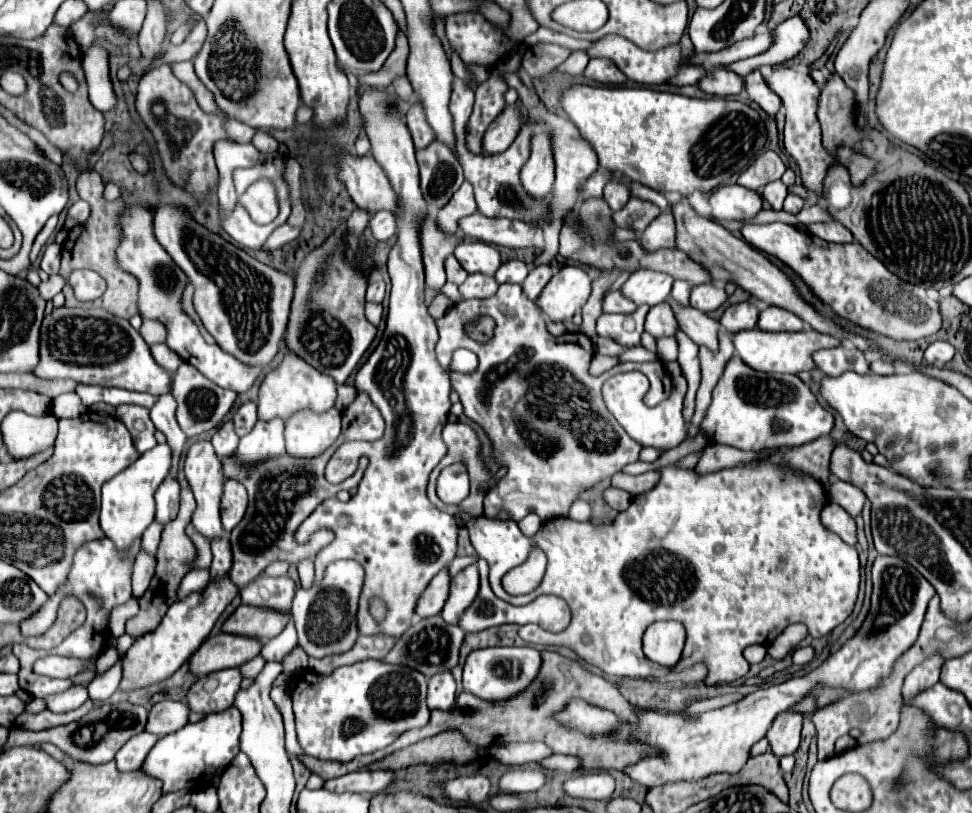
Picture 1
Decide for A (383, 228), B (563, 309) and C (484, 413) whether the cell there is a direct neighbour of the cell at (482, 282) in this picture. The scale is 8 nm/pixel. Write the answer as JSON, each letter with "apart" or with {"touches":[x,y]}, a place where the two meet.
{"A":"apart","B":"apart","C":{"touches":[482,298]}}

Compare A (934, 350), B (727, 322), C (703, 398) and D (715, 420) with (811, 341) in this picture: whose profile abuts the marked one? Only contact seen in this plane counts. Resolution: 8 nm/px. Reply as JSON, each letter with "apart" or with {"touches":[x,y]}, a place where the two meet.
{"A":"apart","B":{"touches":[743,331]},"C":{"touches":[733,344]},"D":{"touches":[760,370]}}

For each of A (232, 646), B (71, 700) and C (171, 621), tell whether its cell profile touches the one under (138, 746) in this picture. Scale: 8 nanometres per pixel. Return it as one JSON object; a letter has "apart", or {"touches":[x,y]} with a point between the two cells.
{"A":"apart","B":"apart","C":"apart"}

